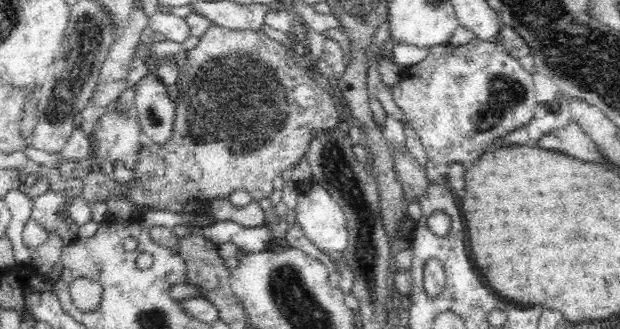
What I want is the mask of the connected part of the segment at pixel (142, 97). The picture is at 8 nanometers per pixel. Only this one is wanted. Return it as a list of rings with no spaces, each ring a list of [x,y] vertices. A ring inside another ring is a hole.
[[[149,72],[137,82],[132,109],[136,113],[137,121],[140,122],[140,129],[152,143],[164,144],[168,141],[172,135],[176,103],[168,97],[167,87],[159,80],[156,73]]]

